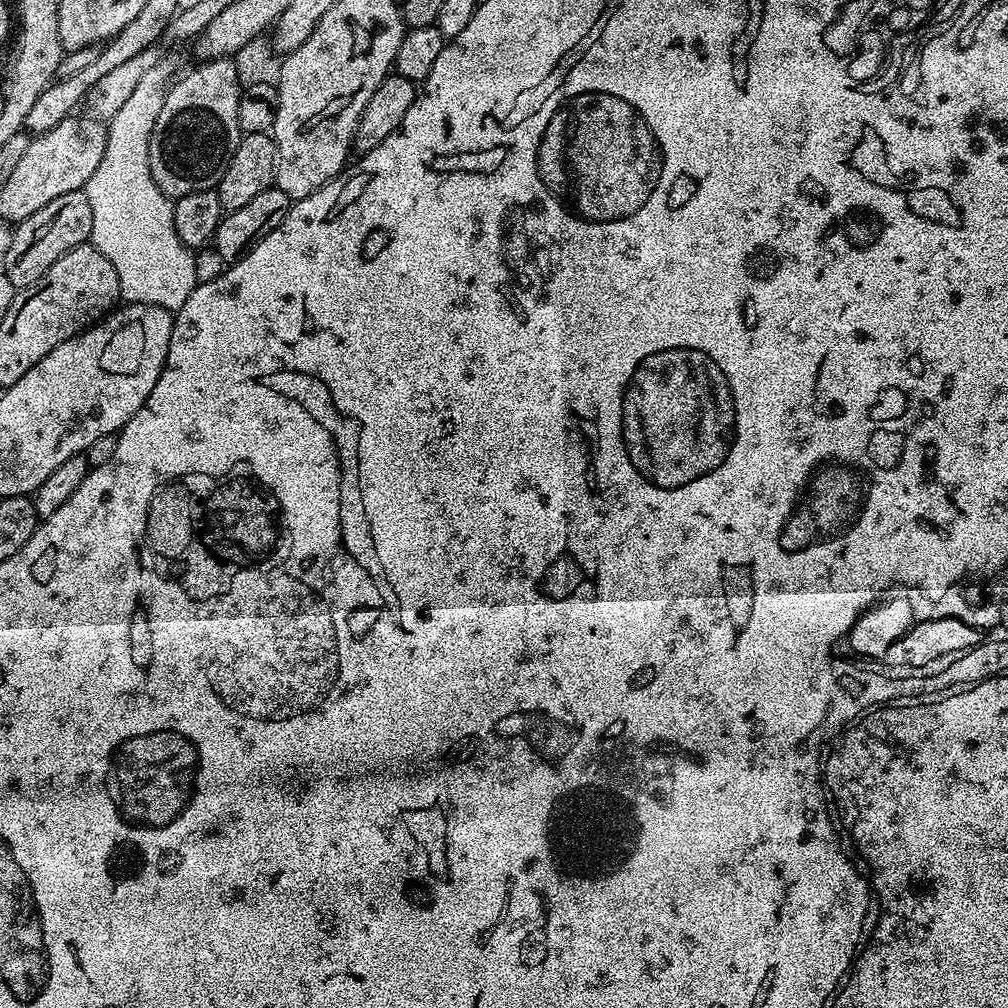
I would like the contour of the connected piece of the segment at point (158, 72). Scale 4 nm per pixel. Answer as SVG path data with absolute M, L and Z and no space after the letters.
M163 63L154 66L154 70L146 70L146 75L138 82L138 87L130 94L130 99L107 121L108 137L106 152L102 154L102 162L98 162L98 170L90 174L90 182L82 191L90 198L90 210L94 214L91 245L97 248L106 258L110 258L110 266L118 273L120 300L124 304L149 304L162 306L169 310L179 310L195 290L197 253L184 245L178 238L178 230L174 230L173 201L158 188L154 182L154 174L150 174L150 142L148 135L154 130L154 122L158 122L158 113L162 111L162 102L170 87L167 67Z

